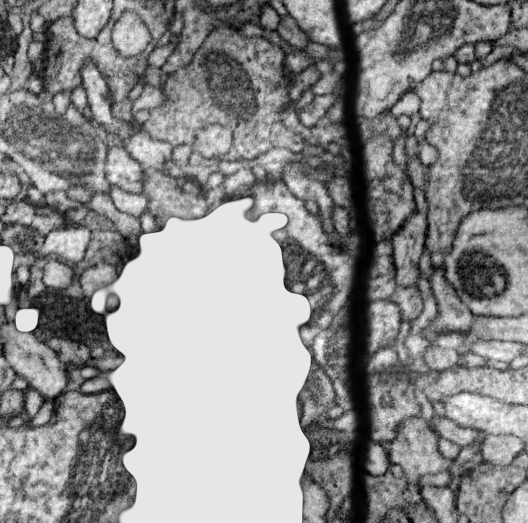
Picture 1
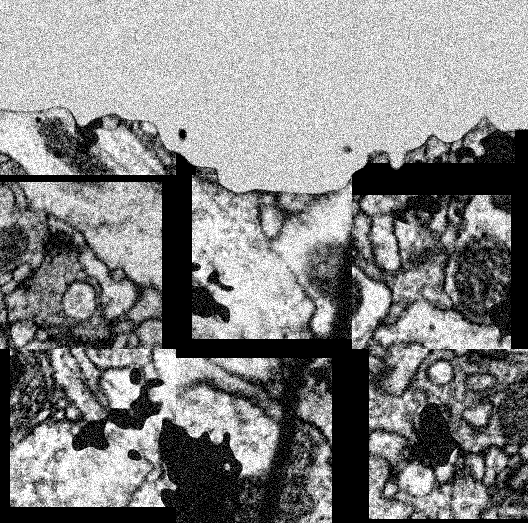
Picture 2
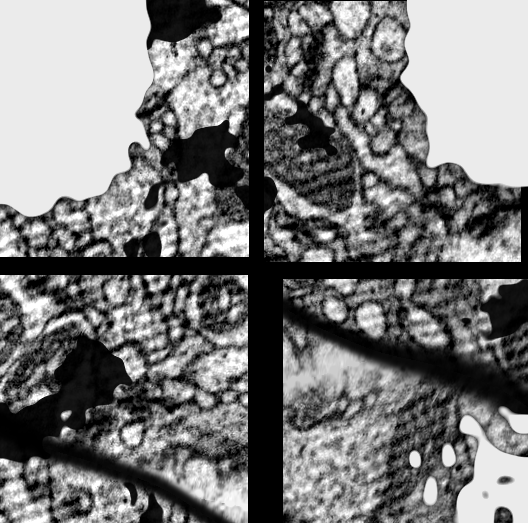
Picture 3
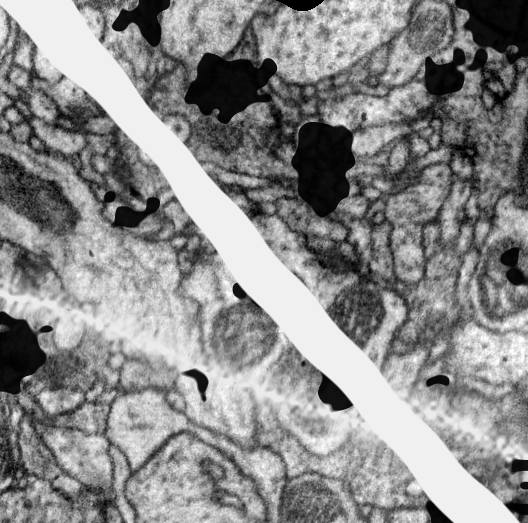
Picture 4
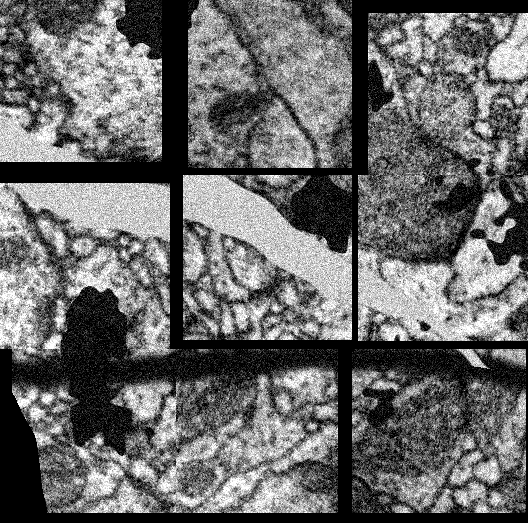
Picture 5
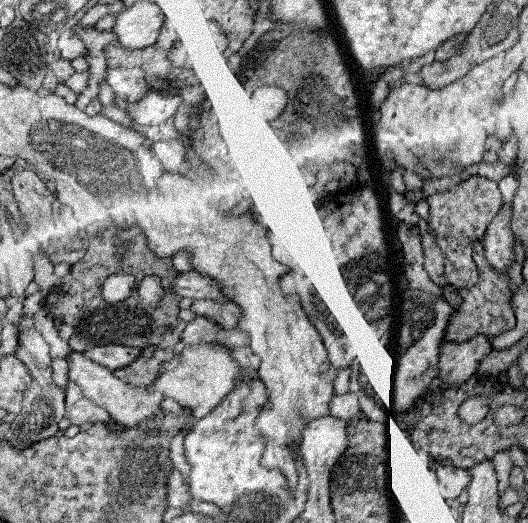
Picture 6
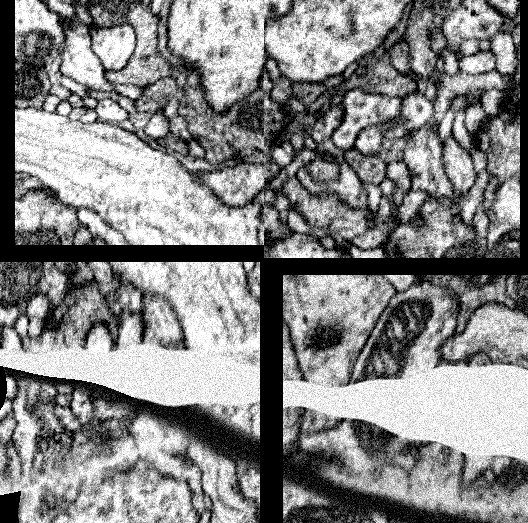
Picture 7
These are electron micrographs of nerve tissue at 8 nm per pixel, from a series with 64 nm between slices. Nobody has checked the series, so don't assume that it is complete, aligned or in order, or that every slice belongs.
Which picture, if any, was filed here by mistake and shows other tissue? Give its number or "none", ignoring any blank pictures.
5

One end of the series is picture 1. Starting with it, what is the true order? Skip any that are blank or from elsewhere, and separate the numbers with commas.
1, 3, 6, 4, 2, 7

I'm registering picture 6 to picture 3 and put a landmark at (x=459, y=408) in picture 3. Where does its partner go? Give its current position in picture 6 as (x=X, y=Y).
(x=181, y=448)

